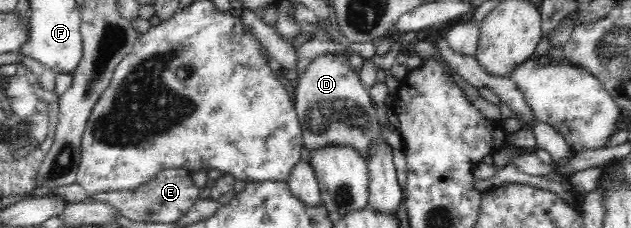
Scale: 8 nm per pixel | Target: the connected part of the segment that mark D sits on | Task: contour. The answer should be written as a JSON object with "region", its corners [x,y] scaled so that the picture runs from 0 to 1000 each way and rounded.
{"region":[[[536,246],[499,250],[471,355],[468,412],[464,461],[477,548],[482,649],[494,671],[517,640],[555,640],[567,658],[582,724],[586,649],[609,610],[605,570],[597,561],[599,513],[585,395],[574,373],[563,307]]]}

